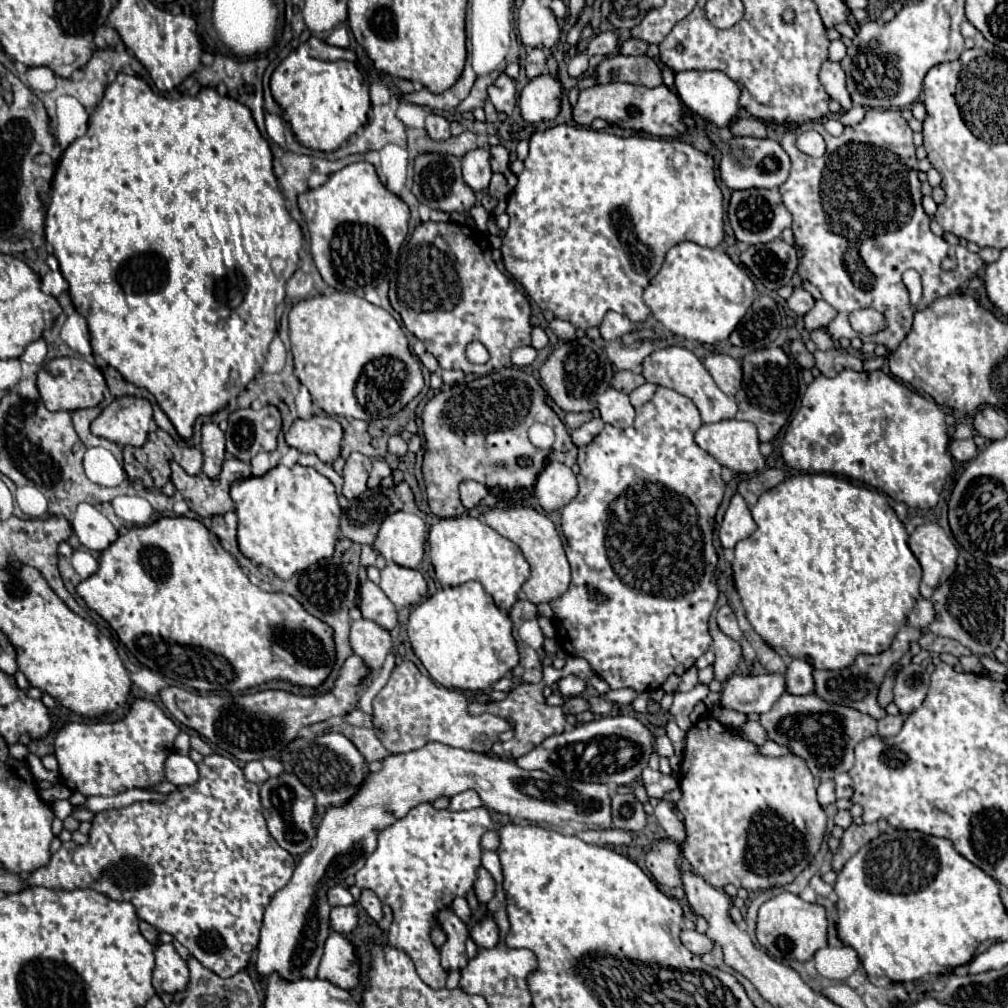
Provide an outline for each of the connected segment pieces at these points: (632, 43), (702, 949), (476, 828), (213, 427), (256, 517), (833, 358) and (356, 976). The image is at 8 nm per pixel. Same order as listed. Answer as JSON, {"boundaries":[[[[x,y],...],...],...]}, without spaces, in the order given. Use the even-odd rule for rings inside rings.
{"boundaries":[[[[626,40],[622,46],[620,46],[620,54],[626,54],[626,56],[640,56],[640,54],[646,54],[646,48],[648,44],[642,42],[642,40]]],[[[682,930],[680,940],[682,940],[682,944],[684,944],[690,952],[694,952],[694,954],[698,954],[698,956],[710,952],[712,946],[714,946],[714,942],[712,942],[706,934],[700,934],[698,930]]],[[[422,802],[378,834],[376,850],[368,856],[364,868],[356,872],[356,886],[376,892],[392,910],[388,944],[412,958],[418,976],[430,988],[444,988],[448,978],[440,964],[440,952],[430,938],[432,928],[440,926],[438,914],[452,910],[456,896],[466,896],[474,890],[482,856],[480,840],[484,832],[494,828],[484,806],[454,812],[436,810],[430,802]]],[[[206,422],[202,426],[202,454],[204,454],[204,474],[208,478],[216,478],[222,462],[224,462],[224,432],[218,428],[218,424]]],[[[278,464],[272,468],[268,474],[256,478],[246,478],[238,480],[230,488],[230,496],[236,504],[236,514],[238,514],[238,548],[240,552],[250,558],[254,564],[270,568],[278,578],[288,580],[300,570],[306,570],[310,564],[316,564],[322,558],[330,558],[334,554],[336,542],[338,542],[338,532],[340,532],[340,514],[342,508],[336,498],[334,484],[316,472],[314,468],[306,466],[284,466]]],[[[832,348],[830,352],[816,350],[814,358],[816,358],[816,368],[824,376],[828,376],[828,378],[840,374],[844,368],[862,372],[862,360],[856,358],[856,356],[852,356],[852,354],[848,354],[846,350],[836,350],[836,348]]],[[[330,932],[324,944],[318,978],[328,980],[342,990],[354,990],[360,986],[362,972],[358,972],[358,956],[354,956],[352,942],[346,934]]]]}

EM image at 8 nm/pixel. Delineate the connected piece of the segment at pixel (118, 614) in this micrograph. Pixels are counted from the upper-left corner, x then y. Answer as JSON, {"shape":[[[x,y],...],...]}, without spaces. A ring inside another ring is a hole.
{"shape":[[[164,516],[156,522],[152,522],[150,526],[134,526],[134,528],[124,530],[118,536],[118,540],[114,544],[110,544],[110,548],[106,548],[106,552],[102,552],[100,568],[90,578],[82,580],[76,586],[76,592],[84,598],[88,608],[98,612],[118,632],[120,640],[138,658],[140,664],[148,666],[154,674],[160,674],[166,680],[178,682],[182,686],[190,686],[198,692],[240,692],[240,690],[246,690],[246,688],[252,688],[252,686],[258,686],[264,682],[272,682],[272,680],[284,680],[288,684],[302,686],[302,688],[318,688],[320,684],[324,684],[324,680],[330,674],[330,668],[336,662],[334,630],[326,622],[308,614],[294,596],[282,594],[282,592],[264,592],[258,586],[254,586],[248,580],[248,574],[230,556],[230,552],[226,552],[220,546],[216,534],[212,534],[200,520],[192,520],[192,518],[184,518],[184,516]]]}

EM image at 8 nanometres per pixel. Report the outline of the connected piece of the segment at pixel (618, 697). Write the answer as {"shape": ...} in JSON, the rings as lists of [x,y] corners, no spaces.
{"shape":[[[624,688],[619,690],[609,690],[608,694],[605,694],[604,698],[612,703],[618,703],[622,705],[630,704],[637,696],[637,692],[631,688]]]}

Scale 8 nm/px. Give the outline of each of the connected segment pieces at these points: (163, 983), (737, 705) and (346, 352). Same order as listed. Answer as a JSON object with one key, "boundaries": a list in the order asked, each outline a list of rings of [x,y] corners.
{"boundaries":[[[[174,944],[156,946],[156,968],[152,976],[152,984],[156,994],[176,994],[184,992],[190,982],[188,964],[178,956]]],[[[782,674],[764,676],[732,676],[722,690],[722,706],[738,712],[764,714],[786,692]]],[[[383,280],[376,286],[366,286],[358,294],[332,292],[300,300],[292,306],[290,320],[290,342],[294,360],[294,374],[312,394],[312,400],[328,416],[344,416],[358,420],[372,420],[374,416],[390,418],[400,412],[410,400],[424,388],[420,362],[408,348],[408,338],[402,326],[390,311],[395,311],[388,299],[389,282]]]]}

